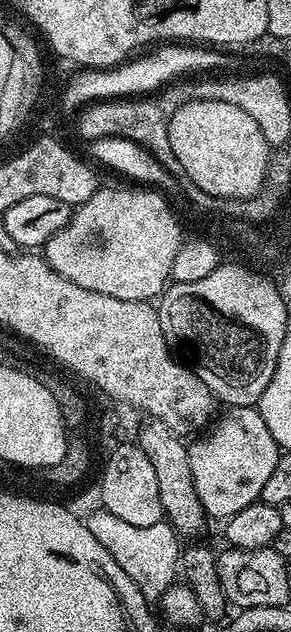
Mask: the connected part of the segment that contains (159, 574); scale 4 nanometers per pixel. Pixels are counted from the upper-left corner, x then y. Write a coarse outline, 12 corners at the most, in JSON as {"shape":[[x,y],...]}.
{"shape":[[103,508],[88,530],[148,602],[175,583],[182,542],[169,521],[133,526]]}

